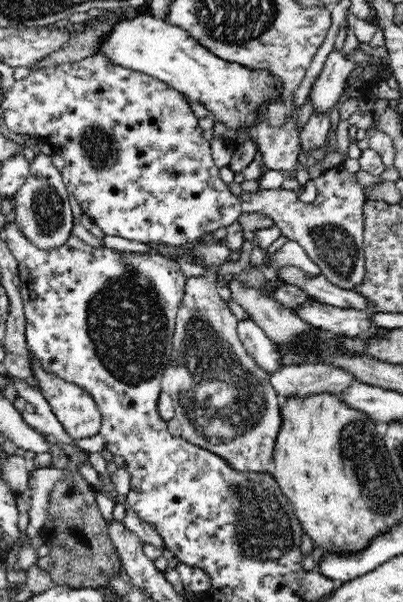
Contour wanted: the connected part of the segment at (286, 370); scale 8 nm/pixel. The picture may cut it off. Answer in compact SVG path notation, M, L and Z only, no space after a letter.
M323 362L284 364L278 372L268 374L281 399L310 397L321 393L341 395L354 377L347 370L325 365Z

